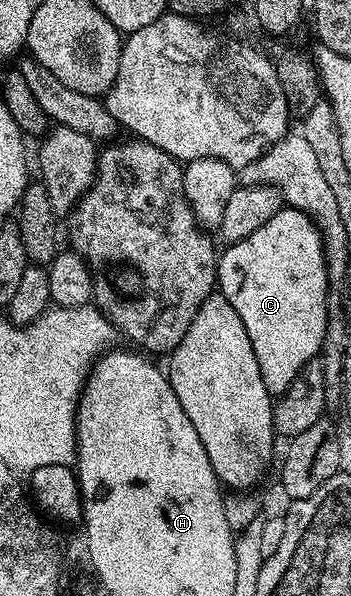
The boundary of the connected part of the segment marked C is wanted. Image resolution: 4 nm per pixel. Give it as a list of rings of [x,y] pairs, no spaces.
[[[285,206],[280,209],[278,214],[274,214],[274,218],[270,218],[270,222],[266,222],[266,226],[258,226],[258,230],[254,230],[254,234],[242,238],[236,244],[228,244],[225,249],[225,252],[223,249],[219,253],[216,266],[218,290],[228,299],[230,306],[234,306],[235,312],[238,313],[238,318],[242,318],[242,326],[246,326],[246,335],[250,338],[250,346],[254,346],[254,358],[258,358],[258,370],[262,370],[262,382],[266,382],[268,393],[273,398],[278,398],[296,381],[297,376],[300,375],[300,371],[309,362],[321,355],[324,346],[324,335],[328,329],[328,298],[330,295],[328,263],[324,257],[324,240],[321,238],[312,217],[301,212],[299,207],[292,206],[291,208],[291,206]]]

